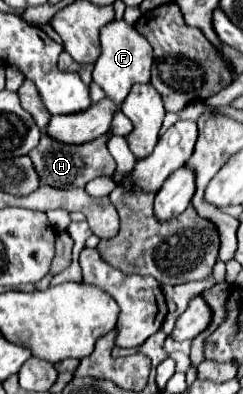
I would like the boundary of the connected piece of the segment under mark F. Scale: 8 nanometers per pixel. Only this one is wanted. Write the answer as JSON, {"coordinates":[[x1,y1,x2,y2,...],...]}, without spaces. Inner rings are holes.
{"coordinates":[[114,19,100,29,102,53,94,65,94,81,106,91,106,97,114,103,122,103,134,83,148,83,152,69,152,47,144,35,140,35,124,19]]}

